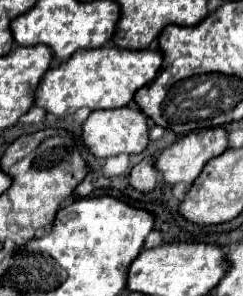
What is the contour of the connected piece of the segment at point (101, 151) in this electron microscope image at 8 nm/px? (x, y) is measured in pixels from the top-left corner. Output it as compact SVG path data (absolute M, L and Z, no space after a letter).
M115 108L115 110L95 110L83 124L83 134L81 134L85 146L89 146L91 154L109 158L117 154L139 154L147 148L149 144L149 124L147 116L143 116L141 110L135 108Z

